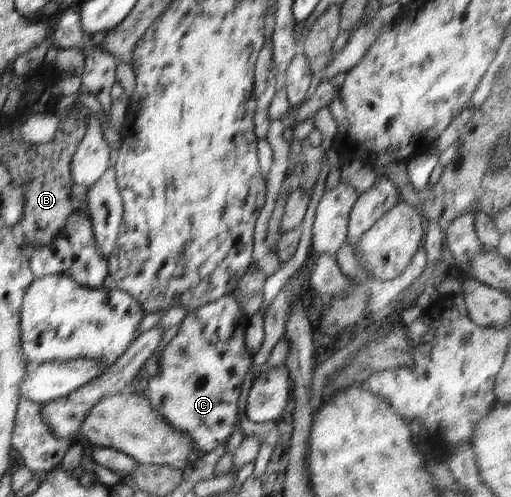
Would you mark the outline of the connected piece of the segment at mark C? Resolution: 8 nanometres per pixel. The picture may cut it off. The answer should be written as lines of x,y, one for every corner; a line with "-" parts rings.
234,293
202,305
184,318
177,334
160,354
160,372
156,376
134,377
130,382
132,393
148,398
152,410
162,416
168,427
187,437
193,443
193,450
201,452
202,455
227,443
236,426
240,389
253,363
252,352
248,352
244,339
246,325
246,318

